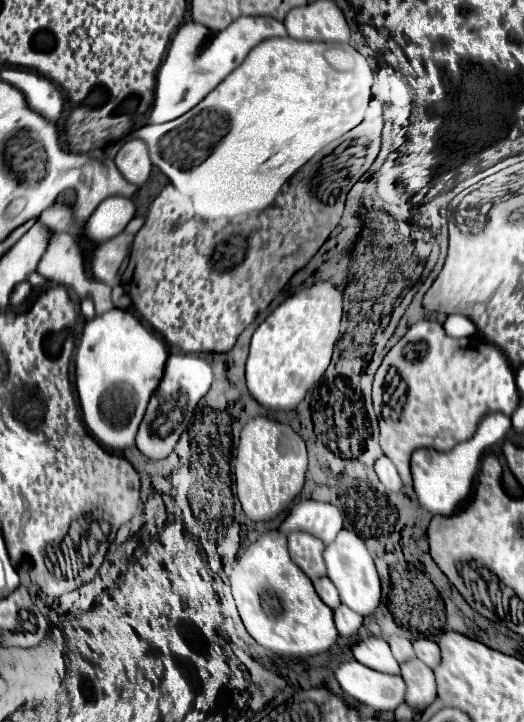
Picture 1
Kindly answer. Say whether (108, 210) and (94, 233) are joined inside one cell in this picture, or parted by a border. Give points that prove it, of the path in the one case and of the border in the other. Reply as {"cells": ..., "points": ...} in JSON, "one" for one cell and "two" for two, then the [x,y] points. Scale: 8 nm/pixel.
{"cells":"one","points":[[106,222]]}

